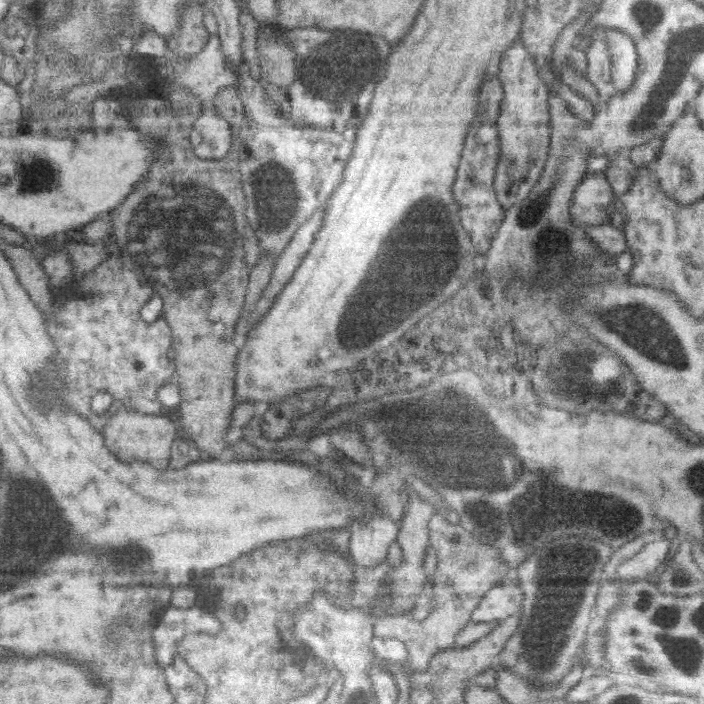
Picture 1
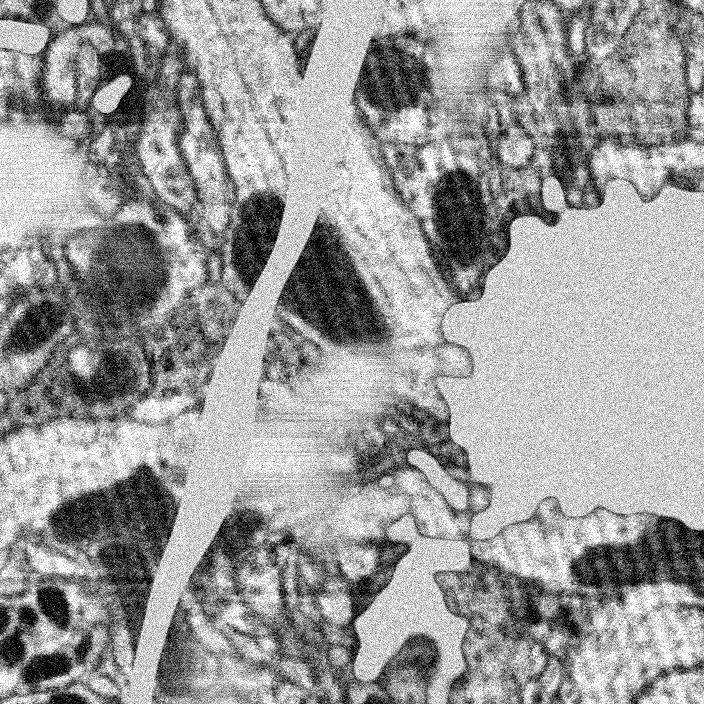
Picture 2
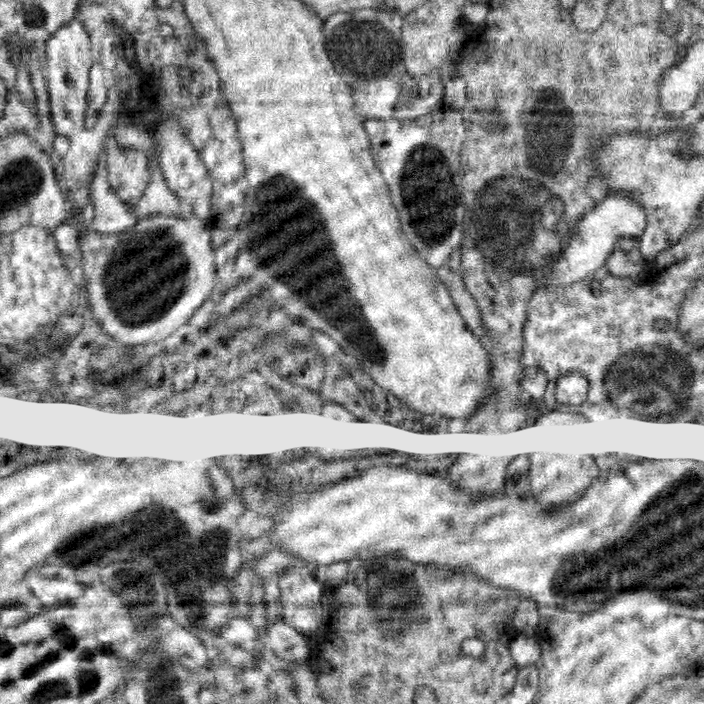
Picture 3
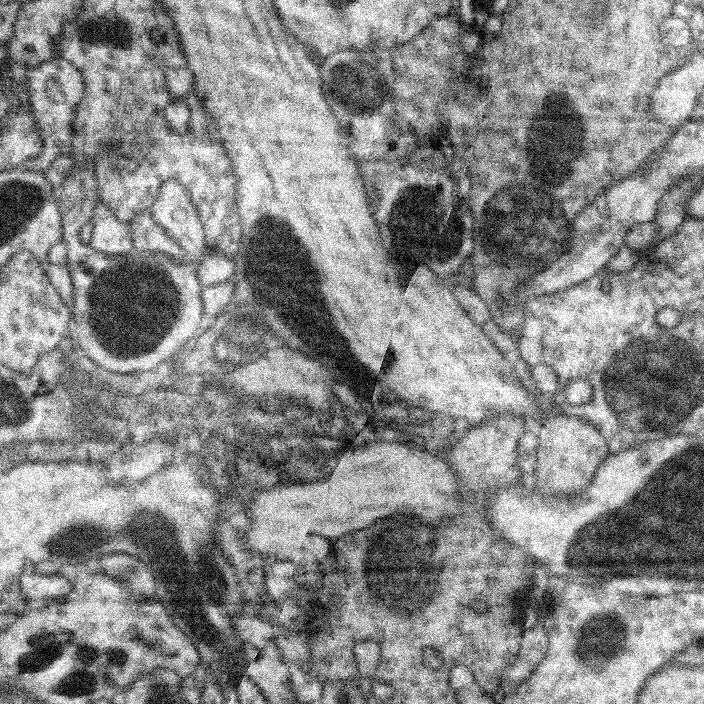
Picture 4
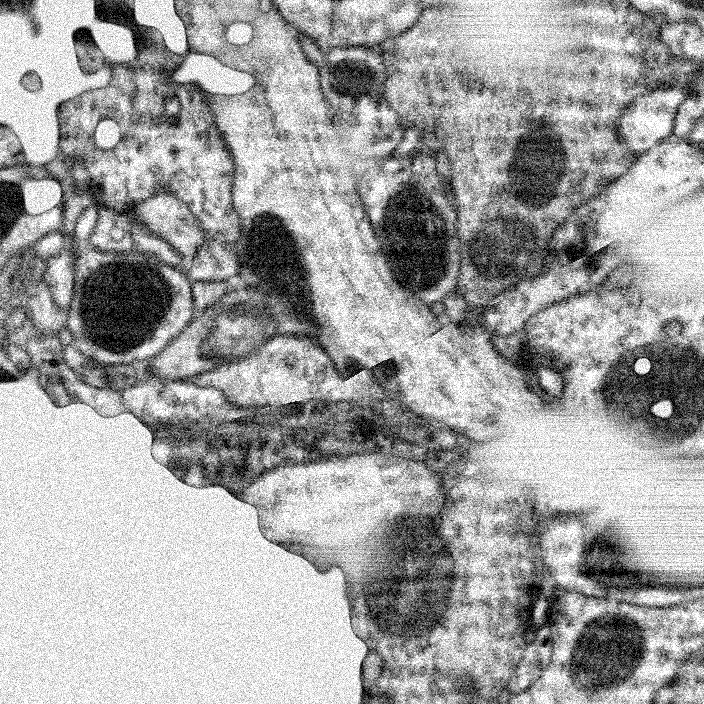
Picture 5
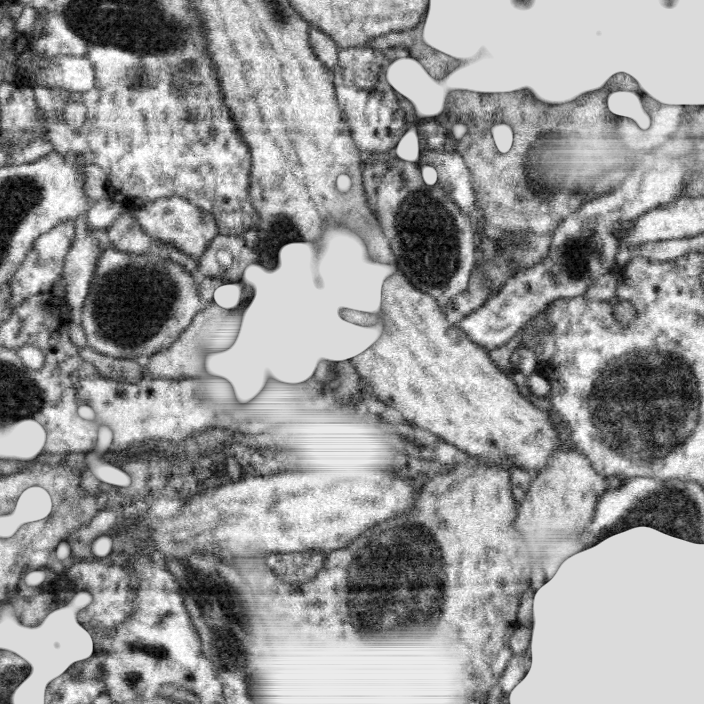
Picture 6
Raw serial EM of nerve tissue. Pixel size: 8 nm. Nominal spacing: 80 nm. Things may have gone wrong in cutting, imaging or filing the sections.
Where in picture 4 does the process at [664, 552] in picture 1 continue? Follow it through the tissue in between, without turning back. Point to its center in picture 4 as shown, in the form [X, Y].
[41, 590]

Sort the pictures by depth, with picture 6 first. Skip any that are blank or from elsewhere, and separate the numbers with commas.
6, 5, 4, 3, 2, 1

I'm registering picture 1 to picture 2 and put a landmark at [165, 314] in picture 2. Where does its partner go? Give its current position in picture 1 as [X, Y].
[521, 319]

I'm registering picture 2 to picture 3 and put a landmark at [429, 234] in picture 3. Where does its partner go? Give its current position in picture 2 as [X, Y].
[462, 267]

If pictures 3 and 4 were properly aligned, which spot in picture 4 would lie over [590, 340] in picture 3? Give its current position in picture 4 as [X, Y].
[597, 335]

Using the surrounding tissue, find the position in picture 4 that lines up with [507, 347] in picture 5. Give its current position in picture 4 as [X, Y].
[503, 338]

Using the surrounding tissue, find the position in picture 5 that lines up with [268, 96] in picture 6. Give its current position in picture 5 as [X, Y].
[257, 102]

